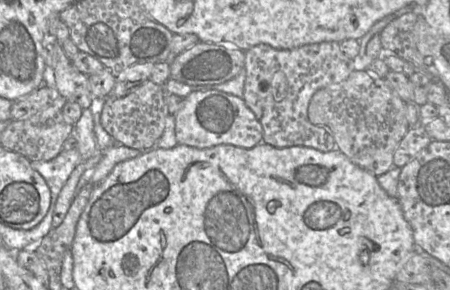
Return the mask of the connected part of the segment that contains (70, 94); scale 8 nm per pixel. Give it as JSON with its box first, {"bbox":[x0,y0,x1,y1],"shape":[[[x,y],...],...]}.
{"bbox":[54,41,93,109],"shape":[[[58,41],[55,49],[57,54],[57,65],[54,68],[56,93],[67,101],[79,104],[83,109],[89,109],[93,103],[93,95],[89,89],[88,76],[74,67]]]}

